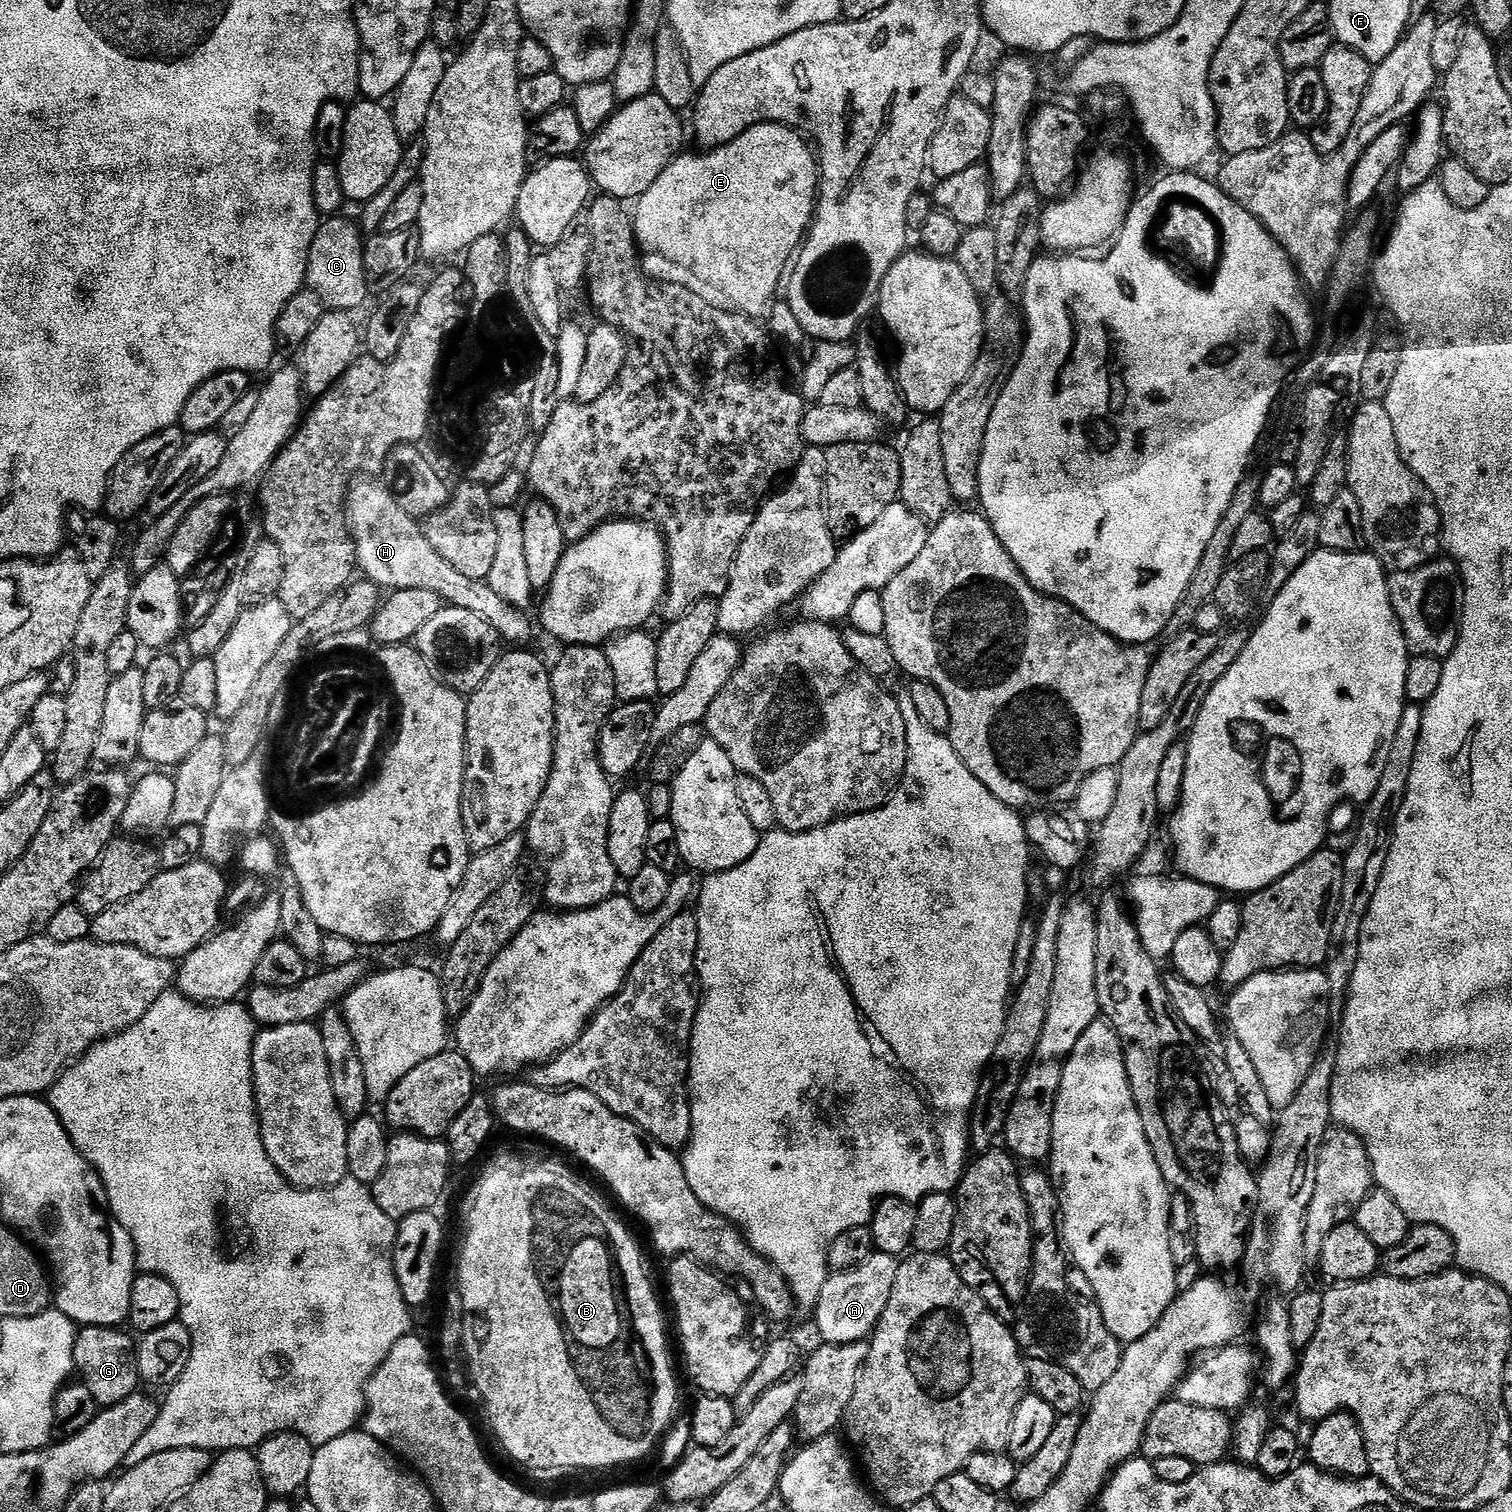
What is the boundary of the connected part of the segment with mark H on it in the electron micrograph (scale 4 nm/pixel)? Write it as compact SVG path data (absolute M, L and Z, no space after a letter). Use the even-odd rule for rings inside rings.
M360 483L351 485L346 511L352 542L356 546L356 562L367 579L384 590L434 590L445 605L470 610L470 614L486 618L505 645L531 645L528 643L532 640L532 624L528 621L527 611L513 607L494 594L487 580L475 580L466 578L466 574L458 574L458 570L454 570L450 562L446 562L446 558L430 546L417 517L406 514L387 487L384 489L380 484Z

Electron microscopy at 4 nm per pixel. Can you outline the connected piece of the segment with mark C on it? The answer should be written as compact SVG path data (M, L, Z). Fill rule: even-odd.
M341 214L325 219L314 234L314 242L308 255L307 291L318 294L325 309L334 312L355 313L370 299L366 282L366 262L364 261L365 233L355 219L347 220Z

